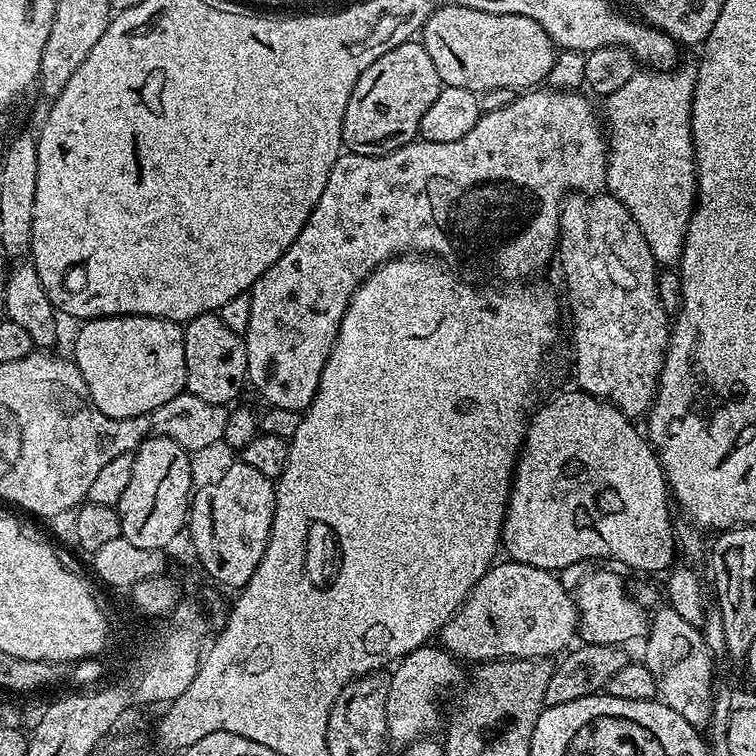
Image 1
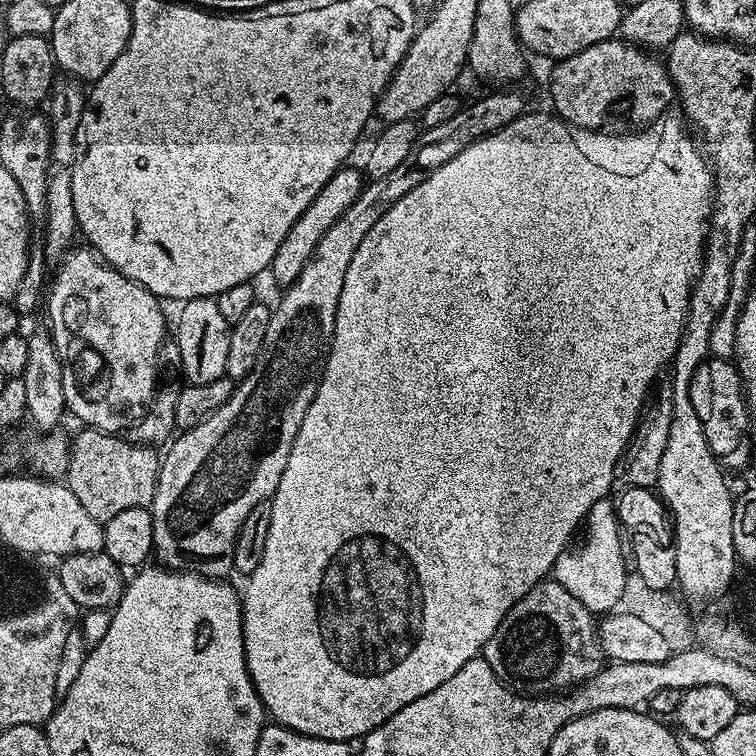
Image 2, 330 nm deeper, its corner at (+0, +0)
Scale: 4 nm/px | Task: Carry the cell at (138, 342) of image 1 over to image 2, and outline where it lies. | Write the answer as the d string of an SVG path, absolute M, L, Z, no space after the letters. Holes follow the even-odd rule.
M83 246L73 247L64 255L58 267L55 269L54 275L50 280L50 287L46 292L46 312L48 308L48 320L52 341L56 347L58 358L62 362L62 390L64 391L64 407L69 413L72 412L81 421L81 425L89 428L96 428L100 432L110 432L120 434L125 431L133 422L140 419L144 415L157 387L158 373L156 371L156 359L158 358L158 350L166 339L164 333L164 312L161 301L154 294L150 294L150 290L146 290L142 286L138 286L138 282L134 282L130 278L126 278L118 270L114 270L108 264L104 263L91 247Z

